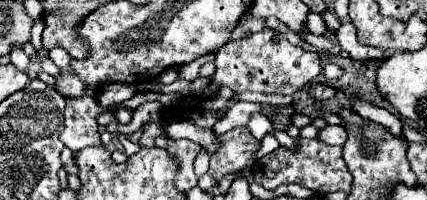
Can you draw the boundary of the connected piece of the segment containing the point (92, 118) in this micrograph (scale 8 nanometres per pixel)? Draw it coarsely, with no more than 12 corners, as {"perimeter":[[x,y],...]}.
{"perimeter":[[92,97],[66,99],[60,135],[72,151],[100,147]]}

